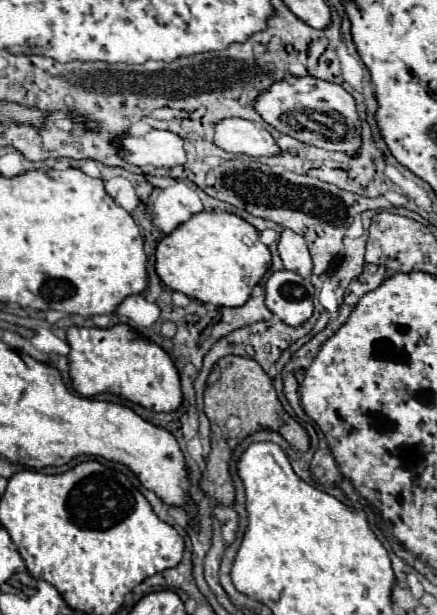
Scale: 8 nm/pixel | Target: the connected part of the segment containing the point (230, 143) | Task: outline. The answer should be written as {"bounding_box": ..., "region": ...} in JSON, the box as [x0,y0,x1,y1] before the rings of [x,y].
{"bounding_box":[214,118,280,156],"region":[[[226,118],[214,124],[214,144],[226,152],[248,156],[272,156],[280,152],[262,126],[242,118]]]}

